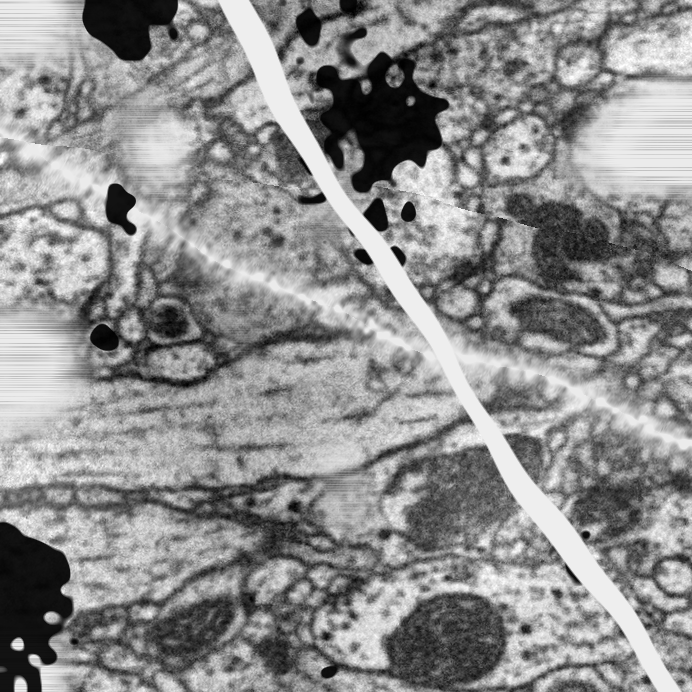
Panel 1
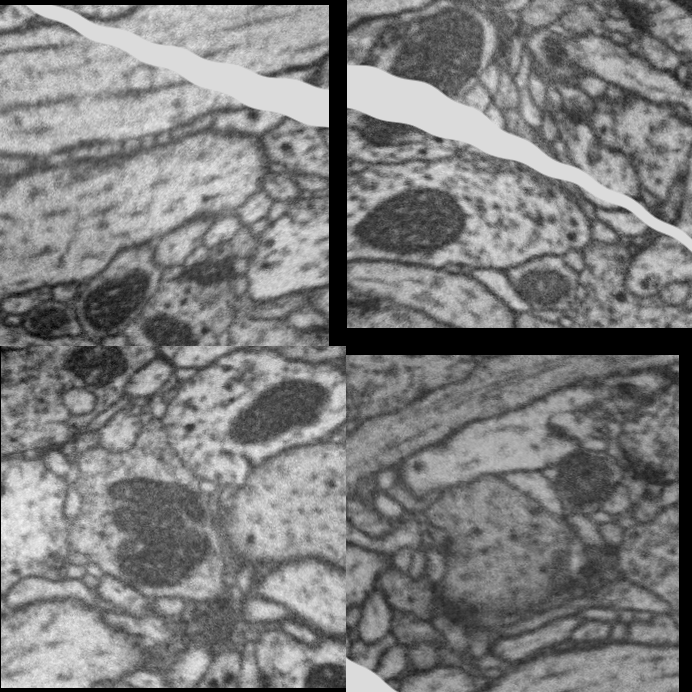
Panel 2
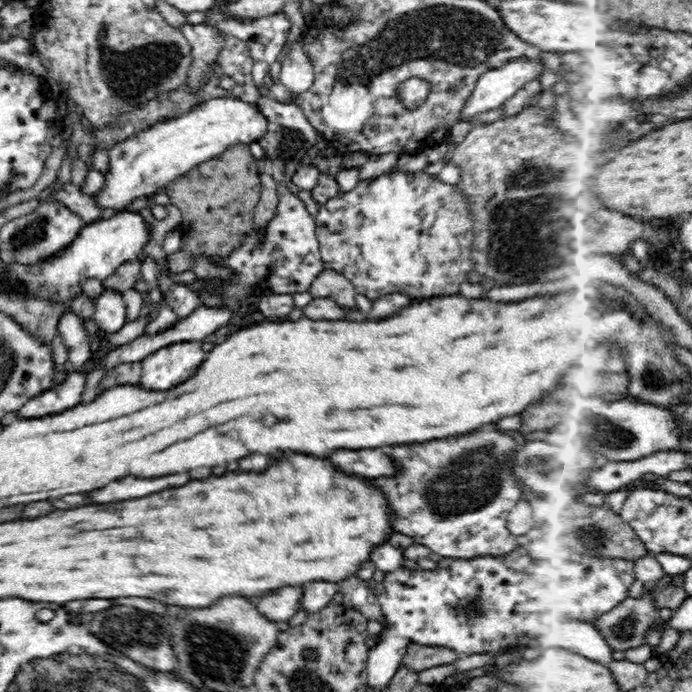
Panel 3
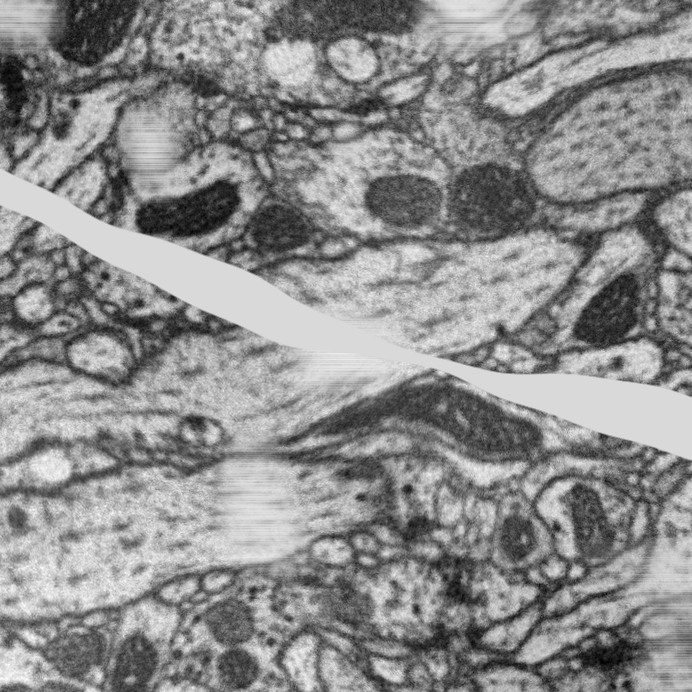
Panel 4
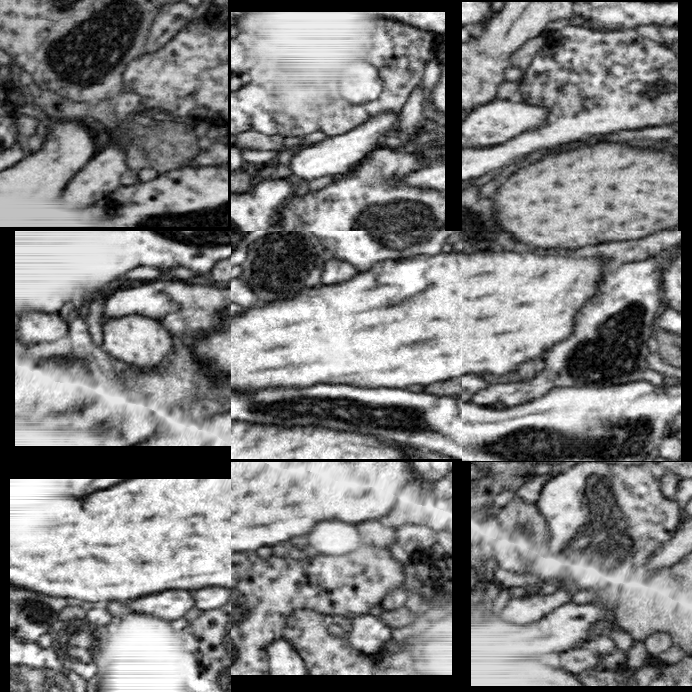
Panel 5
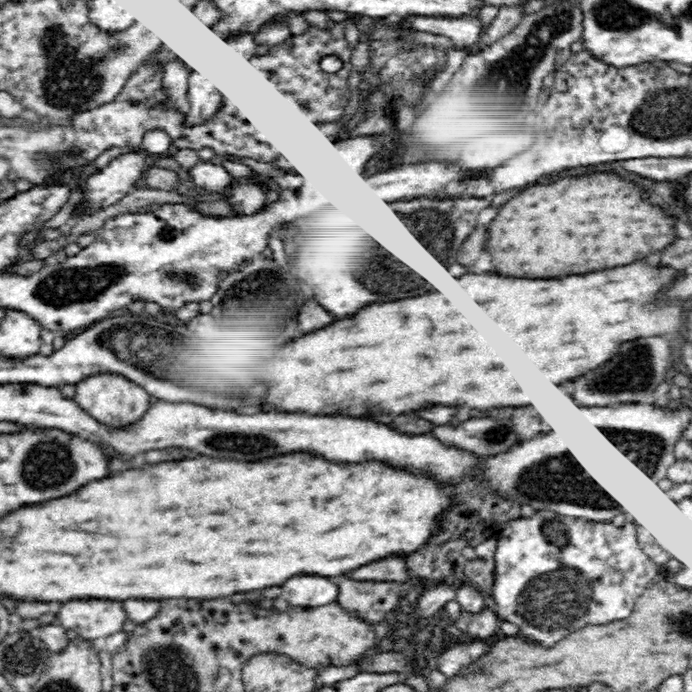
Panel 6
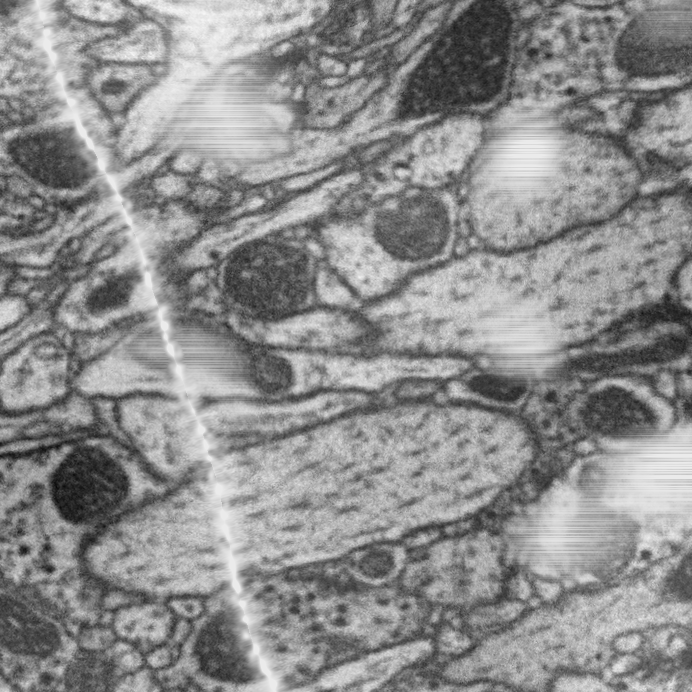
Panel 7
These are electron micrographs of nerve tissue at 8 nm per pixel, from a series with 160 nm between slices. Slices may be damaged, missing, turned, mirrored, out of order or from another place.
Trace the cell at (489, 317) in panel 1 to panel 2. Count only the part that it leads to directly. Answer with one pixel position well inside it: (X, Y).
(111, 588)

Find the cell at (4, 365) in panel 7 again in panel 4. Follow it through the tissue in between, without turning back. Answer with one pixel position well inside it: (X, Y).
(33, 306)

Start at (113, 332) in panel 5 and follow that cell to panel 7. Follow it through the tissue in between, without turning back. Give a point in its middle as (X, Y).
(168, 437)

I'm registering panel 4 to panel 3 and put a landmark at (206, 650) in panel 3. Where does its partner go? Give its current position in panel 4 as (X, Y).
(137, 645)

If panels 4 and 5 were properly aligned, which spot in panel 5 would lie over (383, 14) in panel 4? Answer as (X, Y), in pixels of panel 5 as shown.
(393, 38)

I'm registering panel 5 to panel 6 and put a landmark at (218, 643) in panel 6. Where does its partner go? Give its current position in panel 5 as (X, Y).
(251, 593)

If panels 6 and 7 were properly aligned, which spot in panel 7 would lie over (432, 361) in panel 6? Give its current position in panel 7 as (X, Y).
(458, 328)

